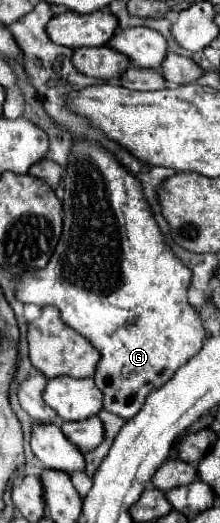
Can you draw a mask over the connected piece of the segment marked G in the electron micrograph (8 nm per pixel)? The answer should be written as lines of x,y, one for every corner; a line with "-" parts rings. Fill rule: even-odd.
76,141
72,145
72,155
68,159
68,167
66,167
66,191
64,191
64,231
62,237
58,241
58,247
54,251
54,255
50,257
48,265
44,269
38,271
24,271
18,275
16,279
16,299
20,303
34,303
38,307
46,307
46,305
54,305
60,311
60,319
72,327
74,331
78,331
80,335
84,335
100,353
100,361
96,365
96,373
94,373
94,381
96,387
104,393
104,409
112,411
114,415
120,415
122,419
132,419
144,405
144,399
148,397
148,393
152,393
154,389
162,387
184,363
188,363
188,359
192,355
196,355
202,349
202,339
204,339
204,329
202,329
202,319
196,313
196,309
188,303
188,285
190,285
190,269
174,257
174,253
170,251
170,247
164,243
164,237
154,221
154,215
150,211
150,205
146,203
144,195
142,195
142,185
138,183
138,179
128,173
124,167
118,165
118,161
114,159
114,155
110,155
110,151
102,149
100,145
92,145
86,141

